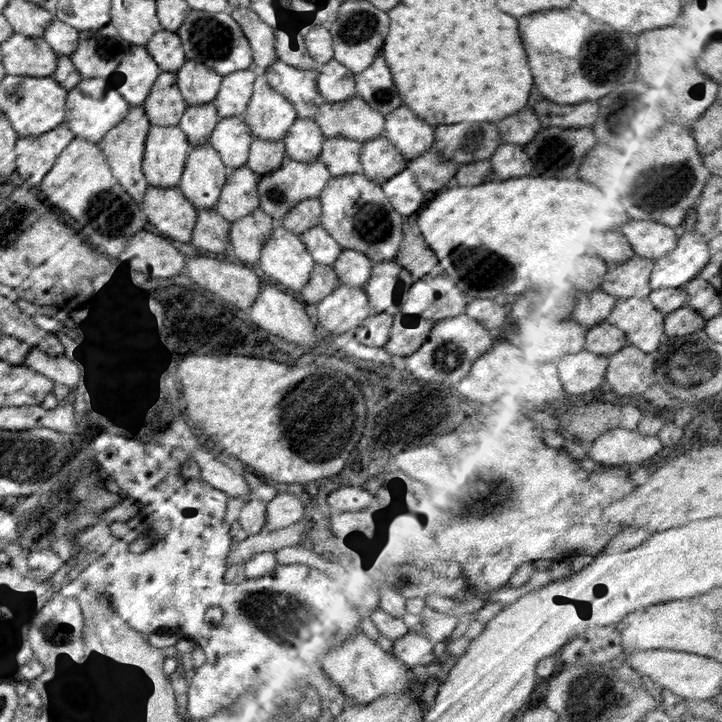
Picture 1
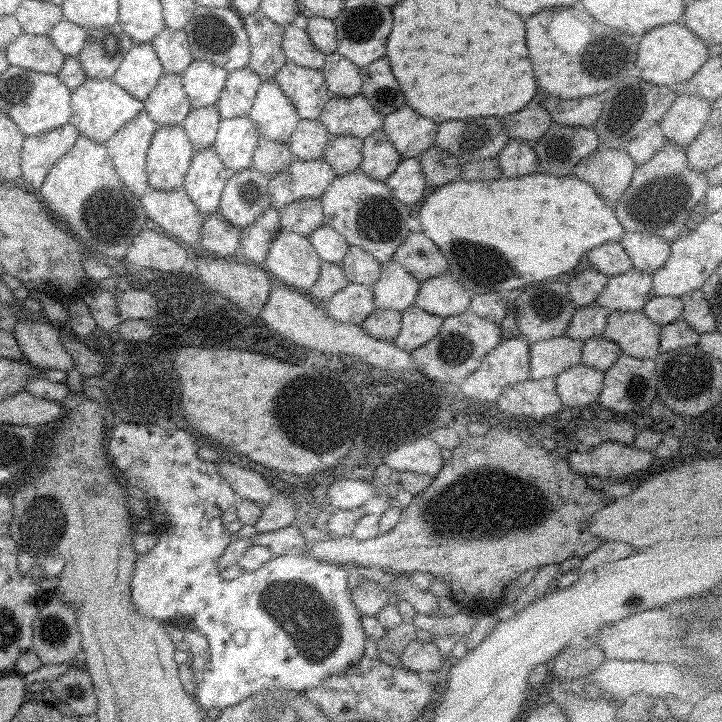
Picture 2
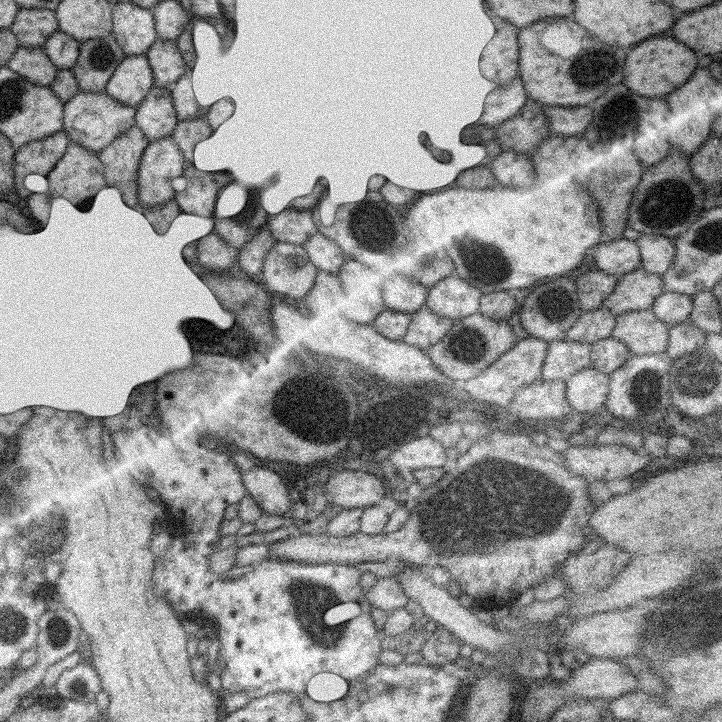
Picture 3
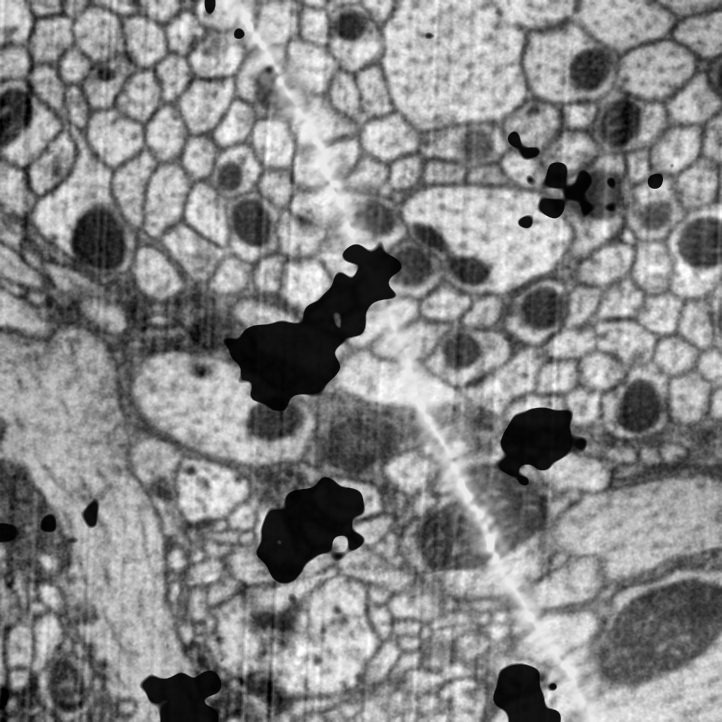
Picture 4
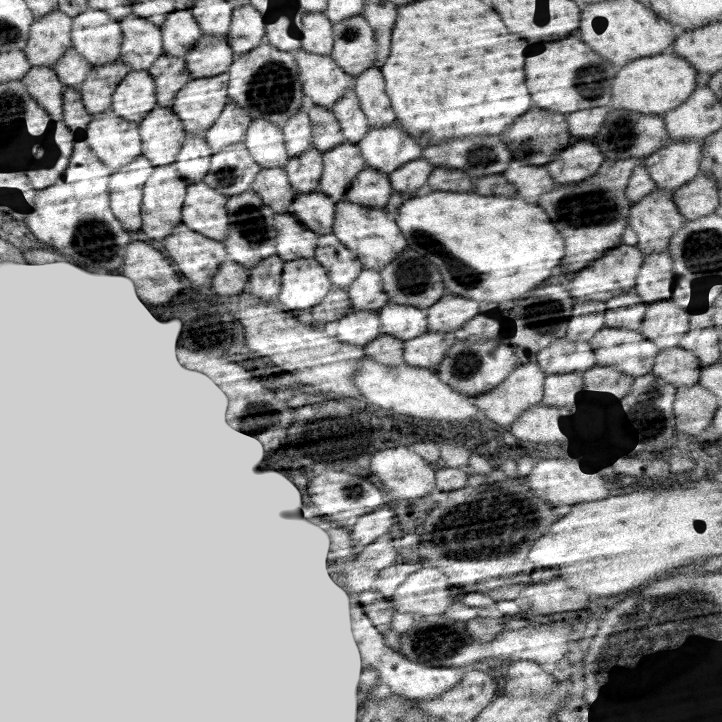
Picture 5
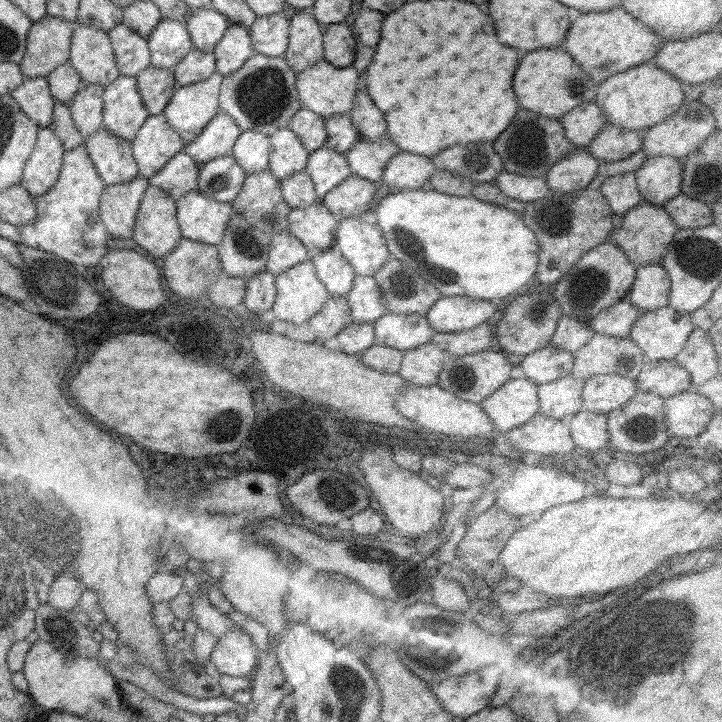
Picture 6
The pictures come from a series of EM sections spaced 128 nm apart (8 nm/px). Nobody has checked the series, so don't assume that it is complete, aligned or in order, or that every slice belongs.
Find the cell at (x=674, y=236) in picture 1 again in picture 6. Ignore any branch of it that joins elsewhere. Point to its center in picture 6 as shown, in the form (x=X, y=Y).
(x=650, y=292)

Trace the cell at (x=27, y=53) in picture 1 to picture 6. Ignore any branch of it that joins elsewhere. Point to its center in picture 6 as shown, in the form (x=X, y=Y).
(x=34, y=97)

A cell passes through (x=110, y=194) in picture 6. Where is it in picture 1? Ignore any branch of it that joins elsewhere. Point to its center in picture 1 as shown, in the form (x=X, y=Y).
(x=123, y=146)

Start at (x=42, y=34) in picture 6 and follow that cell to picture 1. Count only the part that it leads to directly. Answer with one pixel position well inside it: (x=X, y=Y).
(x=27, y=19)

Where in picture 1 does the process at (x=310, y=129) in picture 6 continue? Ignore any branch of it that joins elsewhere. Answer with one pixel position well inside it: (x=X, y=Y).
(x=354, y=119)

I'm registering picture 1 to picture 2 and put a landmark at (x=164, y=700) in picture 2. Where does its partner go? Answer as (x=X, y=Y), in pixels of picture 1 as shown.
(x=159, y=707)

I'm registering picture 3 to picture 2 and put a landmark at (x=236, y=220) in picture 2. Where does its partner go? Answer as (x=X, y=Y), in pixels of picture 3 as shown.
(x=229, y=224)

